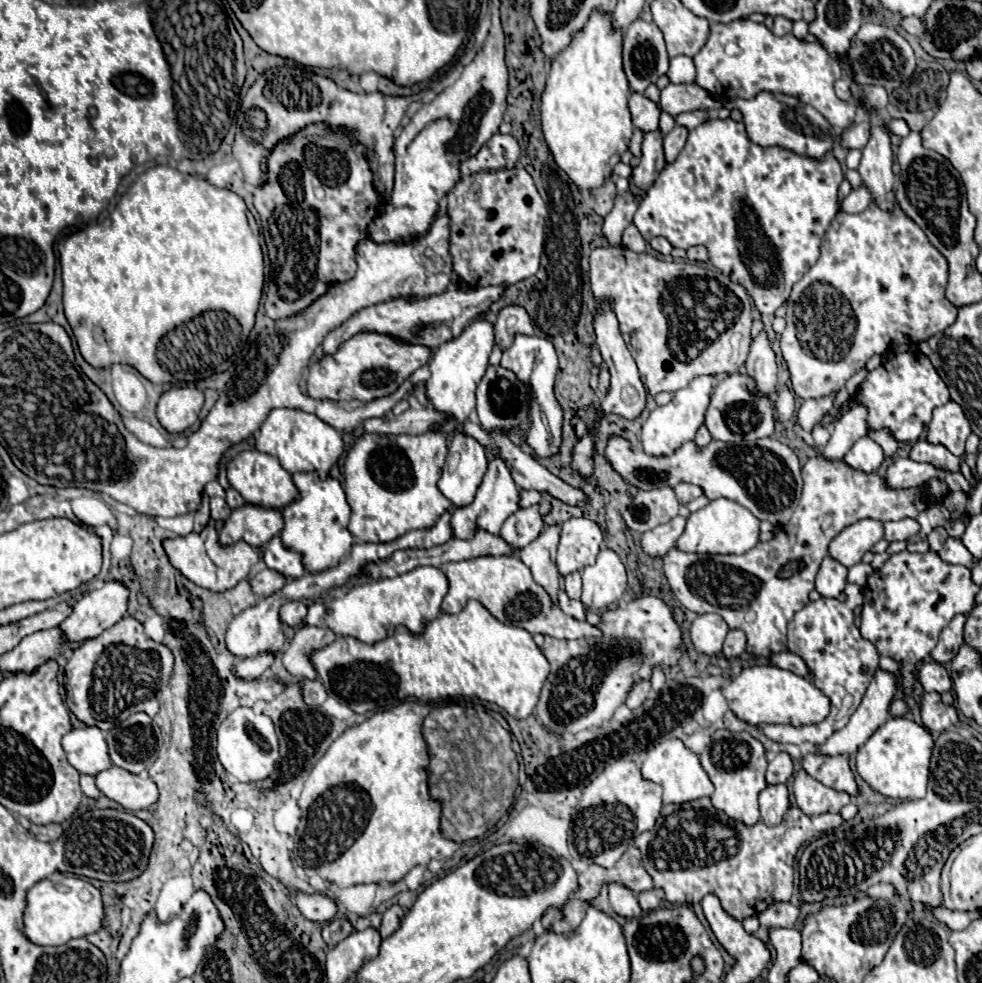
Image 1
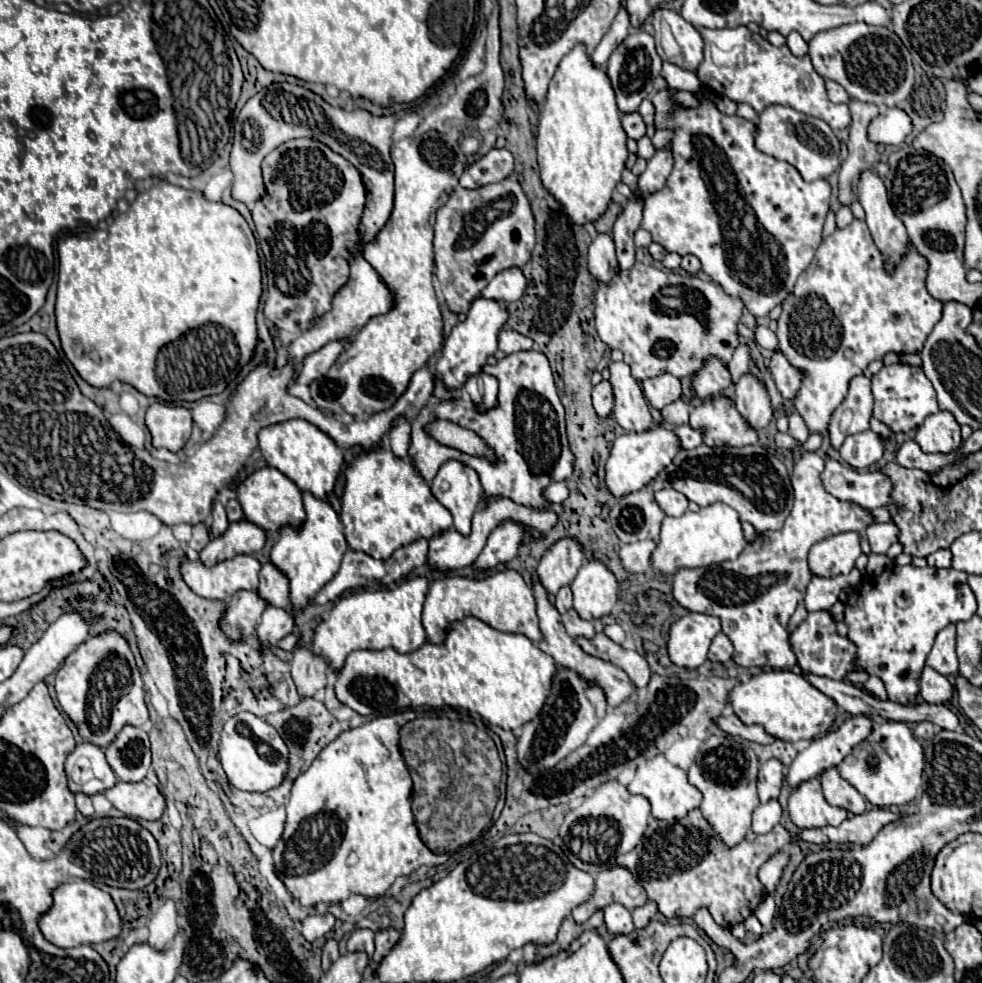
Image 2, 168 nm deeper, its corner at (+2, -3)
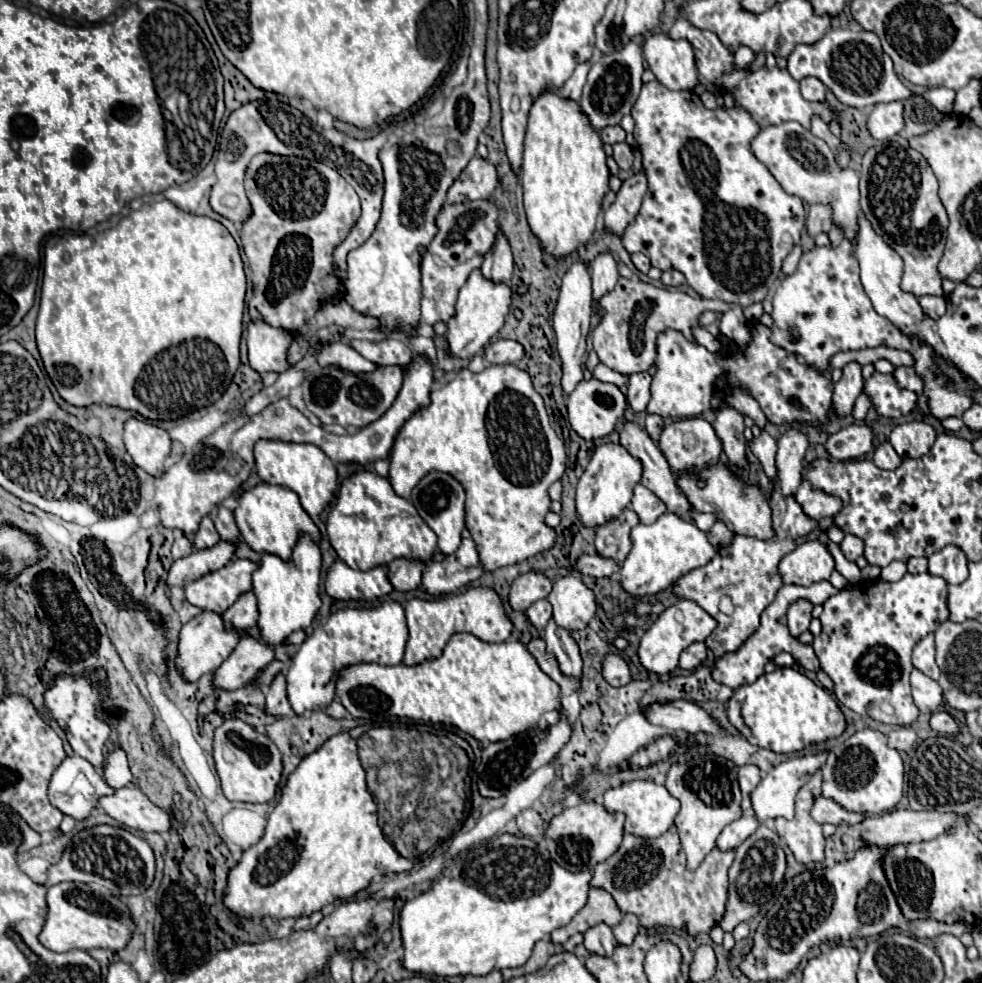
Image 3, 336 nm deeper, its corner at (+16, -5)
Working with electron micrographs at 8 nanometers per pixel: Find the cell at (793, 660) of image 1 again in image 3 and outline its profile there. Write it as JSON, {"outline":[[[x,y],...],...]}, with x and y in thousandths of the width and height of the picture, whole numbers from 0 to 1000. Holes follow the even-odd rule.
{"outline":[[[961,722],[949,726],[949,730],[947,730],[947,741],[953,743],[955,747],[959,747],[959,749],[974,749],[974,747],[978,747],[976,734],[974,734],[965,724],[961,724]]]}

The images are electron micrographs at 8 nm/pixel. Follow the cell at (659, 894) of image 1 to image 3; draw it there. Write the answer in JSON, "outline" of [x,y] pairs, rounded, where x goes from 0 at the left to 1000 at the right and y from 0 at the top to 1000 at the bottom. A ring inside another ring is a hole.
{"outline":[[[635,930],[633,938],[623,944],[629,962],[642,962],[650,950],[650,934],[646,930]]]}

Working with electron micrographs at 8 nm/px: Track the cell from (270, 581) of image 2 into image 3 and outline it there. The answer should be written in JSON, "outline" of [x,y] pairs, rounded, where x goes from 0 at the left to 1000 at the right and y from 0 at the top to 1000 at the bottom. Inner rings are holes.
{"outline":[[[257,602],[246,604],[228,625],[228,639],[230,641],[242,641],[242,643],[253,643],[255,639],[261,637],[263,631],[263,619],[261,619],[261,608]]]}

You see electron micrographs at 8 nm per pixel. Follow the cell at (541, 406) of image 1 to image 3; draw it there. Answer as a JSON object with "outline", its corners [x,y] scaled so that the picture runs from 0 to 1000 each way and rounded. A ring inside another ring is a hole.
{"outline":[[[503,370],[489,380],[481,380],[473,374],[454,393],[442,397],[438,405],[438,413],[422,419],[403,444],[397,462],[397,492],[401,501],[409,507],[418,507],[420,496],[440,478],[464,486],[475,501],[475,537],[485,551],[491,578],[497,582],[530,574],[554,560],[560,560],[566,541],[554,533],[554,525],[560,519],[558,496],[562,490],[572,486],[576,478],[576,460],[574,450],[558,429],[554,409],[544,397],[540,383],[519,370]]]}

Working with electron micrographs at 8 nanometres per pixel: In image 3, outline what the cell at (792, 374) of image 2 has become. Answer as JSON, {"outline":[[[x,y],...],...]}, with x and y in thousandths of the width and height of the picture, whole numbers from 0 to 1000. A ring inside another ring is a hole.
{"outline":[[[778,330],[764,332],[764,348],[752,358],[723,358],[717,352],[697,344],[690,336],[674,336],[668,344],[668,378],[662,393],[660,421],[678,425],[707,425],[723,413],[731,385],[739,385],[741,395],[762,399],[774,411],[782,429],[794,433],[829,433],[835,435],[847,427],[847,387],[819,372],[811,360],[794,356],[784,348],[784,334]]]}

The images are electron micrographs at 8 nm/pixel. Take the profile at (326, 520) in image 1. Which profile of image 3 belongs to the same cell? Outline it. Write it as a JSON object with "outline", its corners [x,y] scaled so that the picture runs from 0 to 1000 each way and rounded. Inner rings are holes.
{"outline":[[[308,545],[297,562],[297,570],[289,572],[279,564],[269,564],[265,578],[259,582],[259,604],[263,612],[263,641],[265,649],[273,657],[287,655],[297,643],[312,641],[322,623],[328,616],[324,606],[326,594],[326,576],[328,562],[326,555],[316,549],[316,545]]]}

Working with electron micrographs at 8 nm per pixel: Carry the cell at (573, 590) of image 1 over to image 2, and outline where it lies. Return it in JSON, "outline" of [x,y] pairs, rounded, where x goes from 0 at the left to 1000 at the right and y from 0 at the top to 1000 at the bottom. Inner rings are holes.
{"outline":[[[574,596],[568,604],[566,604],[566,612],[564,612],[564,616],[568,619],[568,623],[570,625],[574,625],[576,621],[580,621],[582,619],[582,606],[580,606],[580,596]]]}

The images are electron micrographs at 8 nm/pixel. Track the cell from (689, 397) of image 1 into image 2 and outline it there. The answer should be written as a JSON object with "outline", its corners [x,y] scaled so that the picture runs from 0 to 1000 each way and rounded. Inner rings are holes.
{"outline":[[[676,427],[668,429],[666,435],[658,437],[658,439],[640,439],[631,446],[625,448],[621,466],[617,470],[617,494],[625,505],[635,505],[642,503],[646,498],[656,496],[664,486],[670,484],[670,480],[674,476],[678,476],[684,466],[692,460],[692,452],[690,452],[690,444],[684,435],[678,433]]]}

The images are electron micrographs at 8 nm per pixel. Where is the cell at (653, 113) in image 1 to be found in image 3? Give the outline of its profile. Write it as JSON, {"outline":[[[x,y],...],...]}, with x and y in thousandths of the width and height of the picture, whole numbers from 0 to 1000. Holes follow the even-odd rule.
{"outline":[[[617,128],[615,132],[611,132],[611,140],[615,146],[627,146],[627,144],[635,144],[637,134],[631,128]]]}

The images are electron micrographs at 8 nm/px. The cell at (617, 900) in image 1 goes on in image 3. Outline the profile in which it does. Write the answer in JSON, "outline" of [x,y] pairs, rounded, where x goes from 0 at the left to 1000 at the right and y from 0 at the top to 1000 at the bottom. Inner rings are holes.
{"outline":[[[609,940],[605,944],[601,944],[595,950],[595,964],[603,970],[611,970],[611,973],[623,973],[625,964],[627,964],[627,956],[623,950],[623,944],[617,940]]]}

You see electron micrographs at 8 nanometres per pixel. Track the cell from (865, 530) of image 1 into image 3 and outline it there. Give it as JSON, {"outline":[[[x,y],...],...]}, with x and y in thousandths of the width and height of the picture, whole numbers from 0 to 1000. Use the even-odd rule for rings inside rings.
{"outline":[[[833,549],[811,555],[811,560],[807,560],[794,570],[794,584],[798,588],[798,594],[825,596],[829,592],[843,590],[847,580],[849,568]]]}

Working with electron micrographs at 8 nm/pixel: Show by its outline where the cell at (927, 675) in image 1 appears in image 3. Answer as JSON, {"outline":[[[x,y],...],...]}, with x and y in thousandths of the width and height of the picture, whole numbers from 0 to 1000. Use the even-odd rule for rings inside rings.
{"outline":[[[929,682],[927,696],[929,696],[931,716],[935,718],[937,724],[949,726],[949,724],[953,724],[957,720],[957,716],[959,716],[959,702],[957,702],[955,694],[945,690],[937,682]]]}

